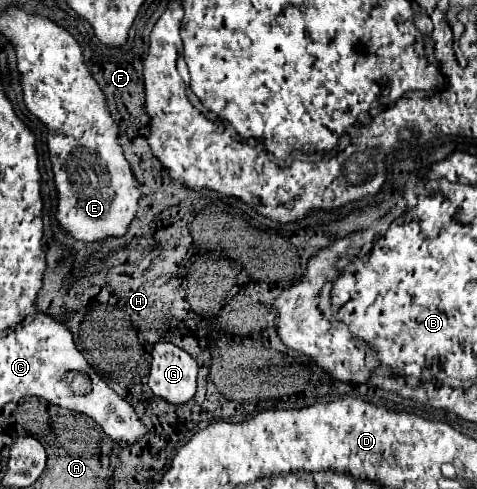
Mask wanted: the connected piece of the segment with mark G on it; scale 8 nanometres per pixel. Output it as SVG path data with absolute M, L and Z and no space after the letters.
M158 342L152 348L148 386L172 404L184 404L196 394L196 360L172 342Z

